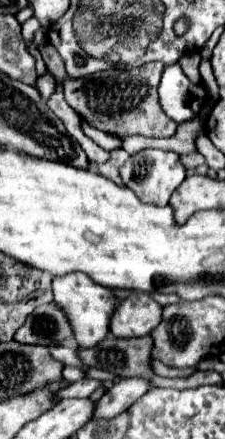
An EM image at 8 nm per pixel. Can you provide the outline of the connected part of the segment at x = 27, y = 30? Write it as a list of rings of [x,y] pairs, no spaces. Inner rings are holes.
[[[36,17],[28,19],[28,21],[22,25],[22,35],[24,35],[26,43],[30,43],[30,41],[34,39],[34,33],[36,33],[38,29],[40,29],[40,23],[38,23],[38,19],[36,19]]]

